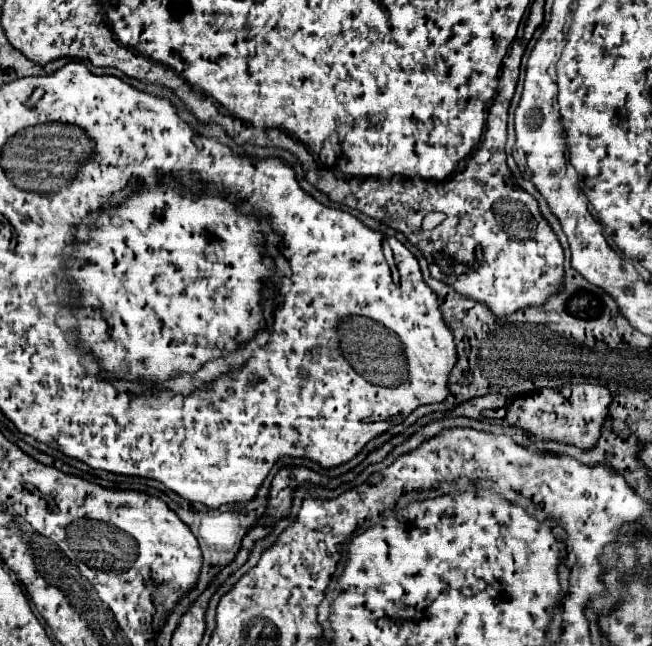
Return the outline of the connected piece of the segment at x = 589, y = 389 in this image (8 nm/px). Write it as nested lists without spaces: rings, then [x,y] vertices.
[[[573,385],[569,395],[561,391],[543,389],[523,397],[513,399],[509,415],[513,417],[513,425],[523,427],[527,435],[535,441],[557,441],[563,445],[575,445],[579,449],[591,449],[601,437],[603,423],[607,419],[607,407],[611,401],[611,393],[603,385]]]

